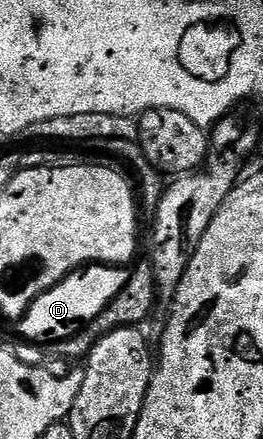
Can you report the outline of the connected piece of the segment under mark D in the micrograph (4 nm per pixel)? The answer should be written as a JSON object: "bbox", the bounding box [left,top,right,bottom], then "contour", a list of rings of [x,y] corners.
{"bbox":[16,260,131,345],"contour":[[[83,260],[74,264],[74,268],[58,275],[55,284],[42,288],[35,299],[28,301],[28,309],[16,321],[19,333],[34,343],[47,345],[72,338],[118,296],[130,273],[131,268],[124,262]]]}

